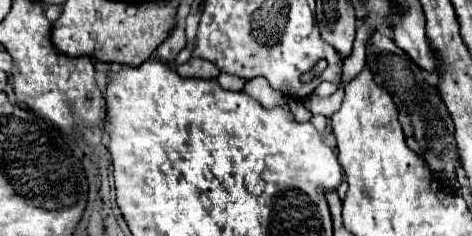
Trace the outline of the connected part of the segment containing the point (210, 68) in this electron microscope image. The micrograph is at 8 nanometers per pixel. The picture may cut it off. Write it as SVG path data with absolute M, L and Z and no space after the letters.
M191 57L187 63L177 67L177 73L185 79L213 79L219 75L219 69L211 61Z

